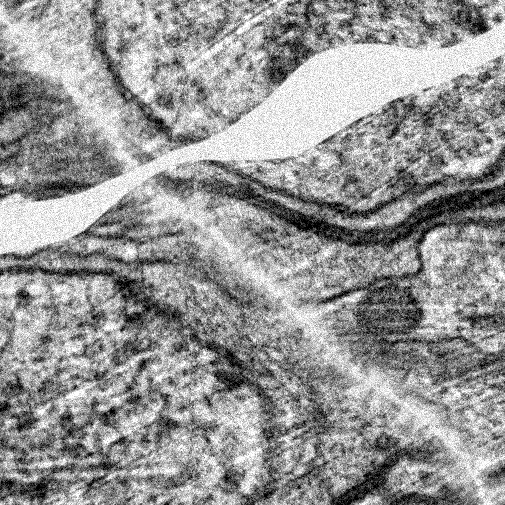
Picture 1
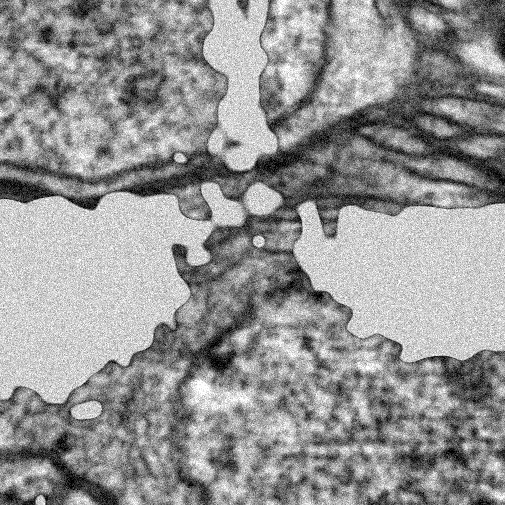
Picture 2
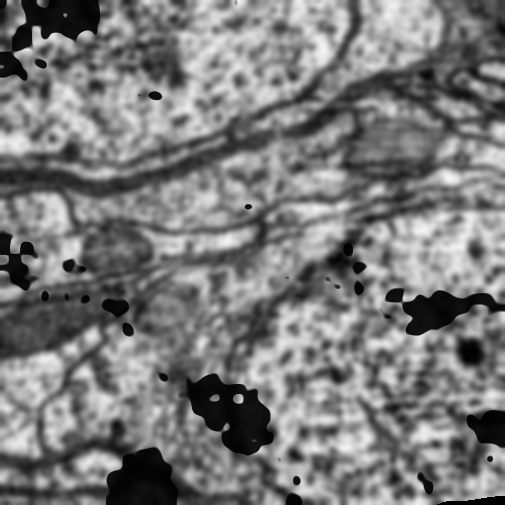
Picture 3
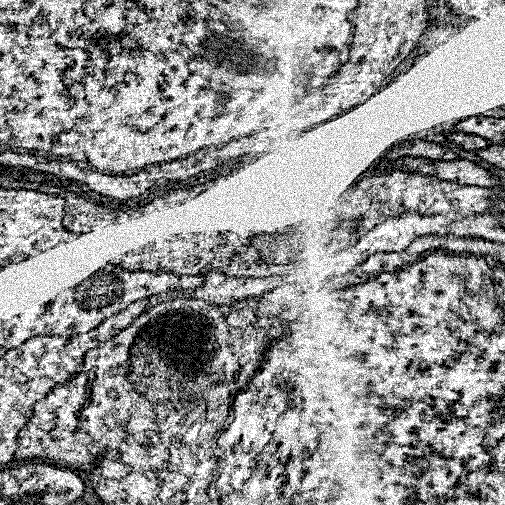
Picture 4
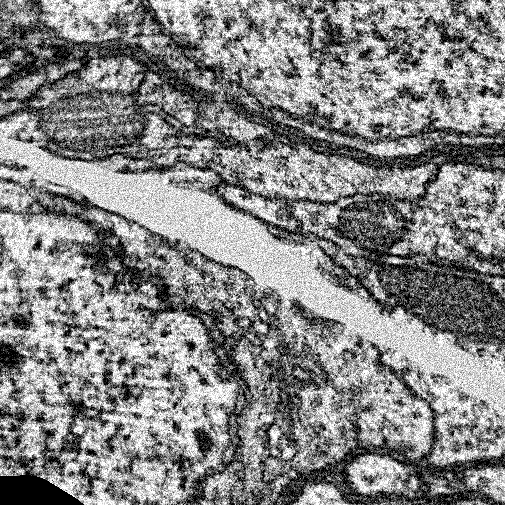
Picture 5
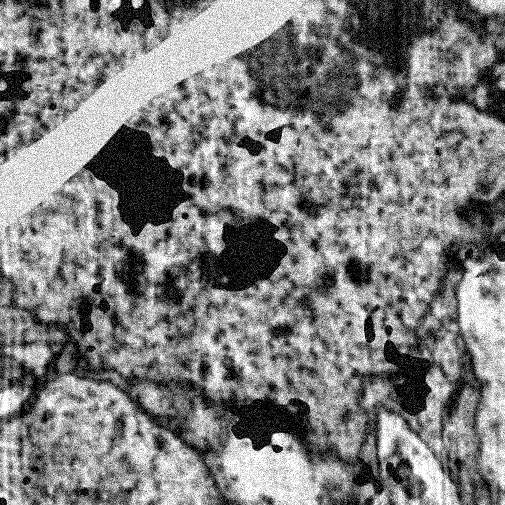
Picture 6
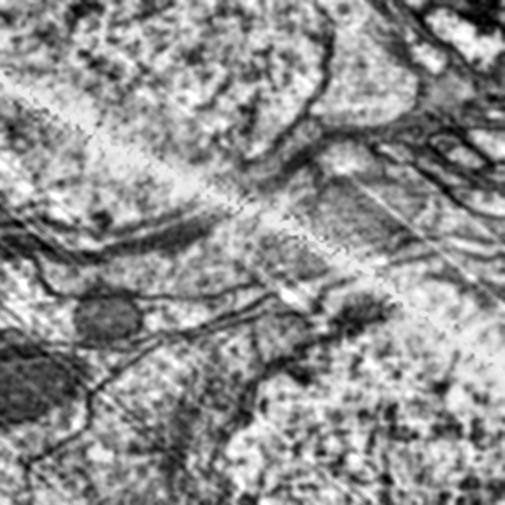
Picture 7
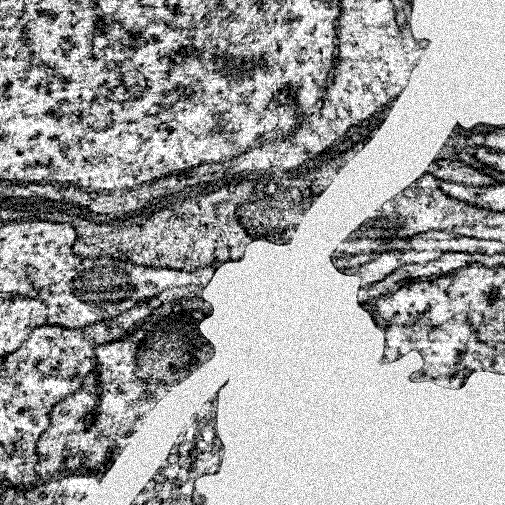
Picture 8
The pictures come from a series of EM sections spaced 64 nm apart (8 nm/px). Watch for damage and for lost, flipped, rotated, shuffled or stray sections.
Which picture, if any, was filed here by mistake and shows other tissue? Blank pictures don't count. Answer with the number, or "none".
6

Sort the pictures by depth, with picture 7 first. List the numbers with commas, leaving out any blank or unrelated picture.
7, 5, 3, 1, 2, 8, 4

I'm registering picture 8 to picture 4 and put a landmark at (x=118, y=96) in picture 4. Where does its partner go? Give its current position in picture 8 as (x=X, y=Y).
(x=117, y=119)

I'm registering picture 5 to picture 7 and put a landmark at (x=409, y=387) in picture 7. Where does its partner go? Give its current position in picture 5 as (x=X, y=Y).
(x=45, y=321)

